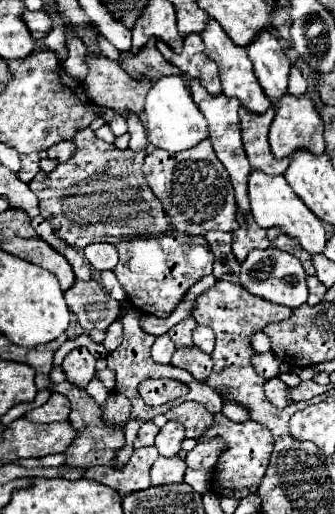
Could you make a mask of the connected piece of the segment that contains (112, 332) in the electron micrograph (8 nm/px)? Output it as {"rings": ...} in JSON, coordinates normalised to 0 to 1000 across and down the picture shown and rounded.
{"rings":[[[340,625],[322,640],[316,640],[316,660],[304,663],[304,671],[316,675],[322,687],[334,687],[364,663],[364,632],[352,625]]]}

